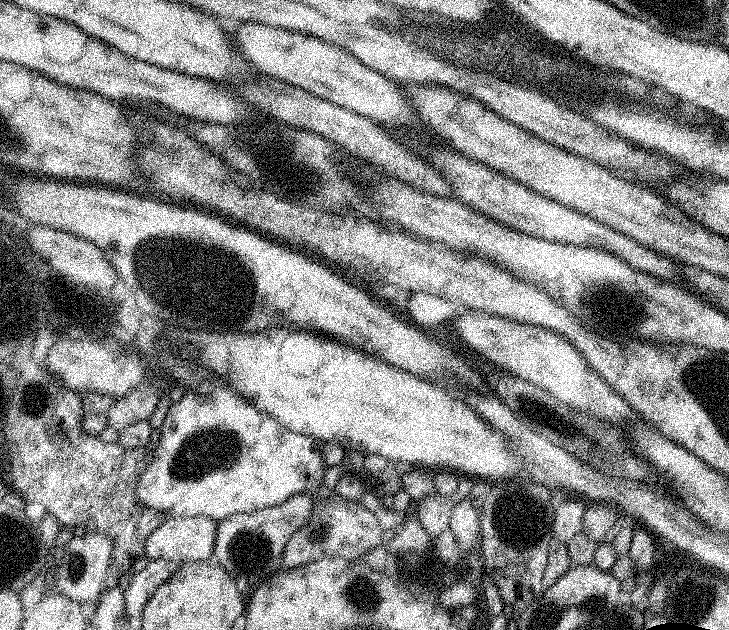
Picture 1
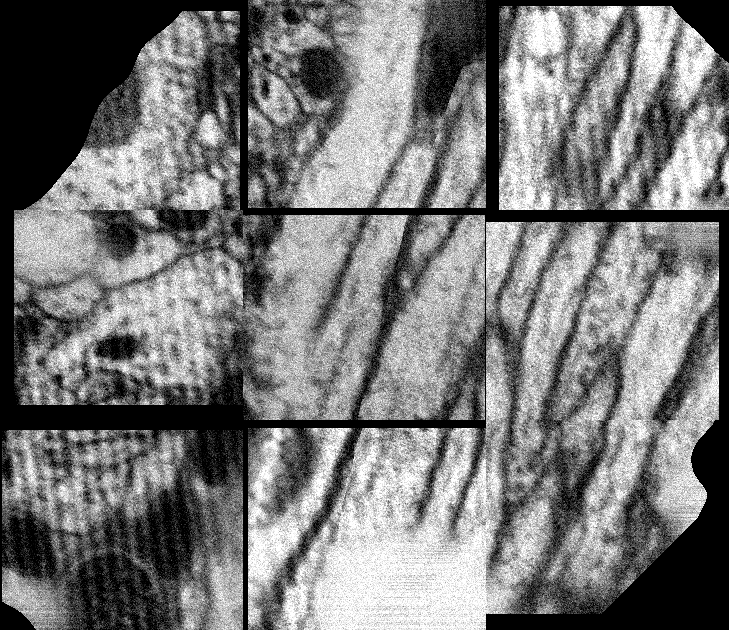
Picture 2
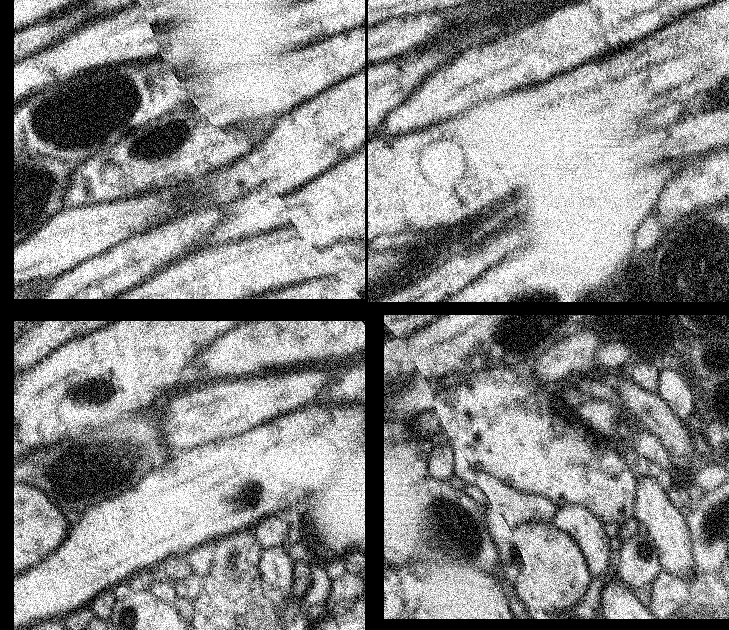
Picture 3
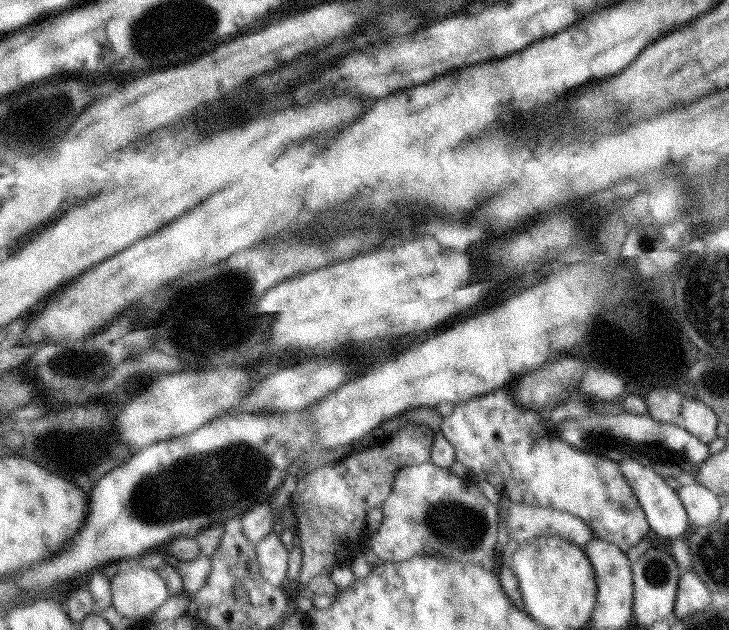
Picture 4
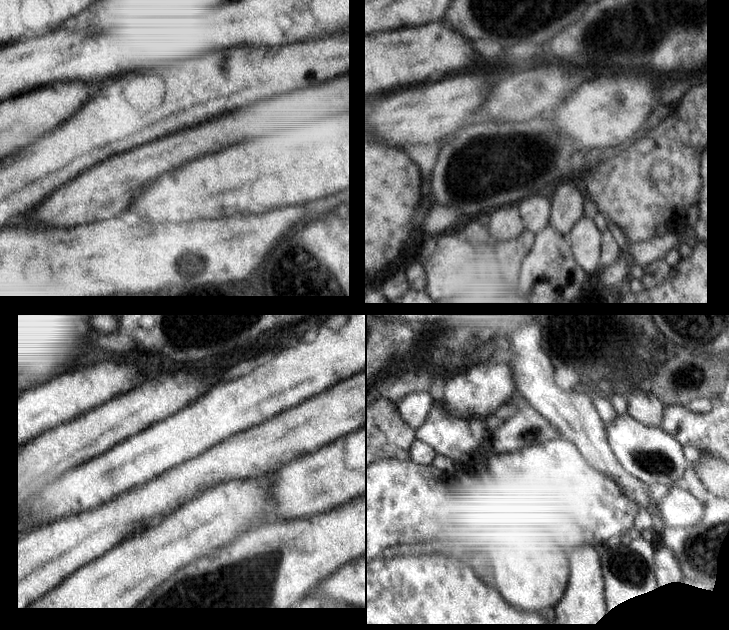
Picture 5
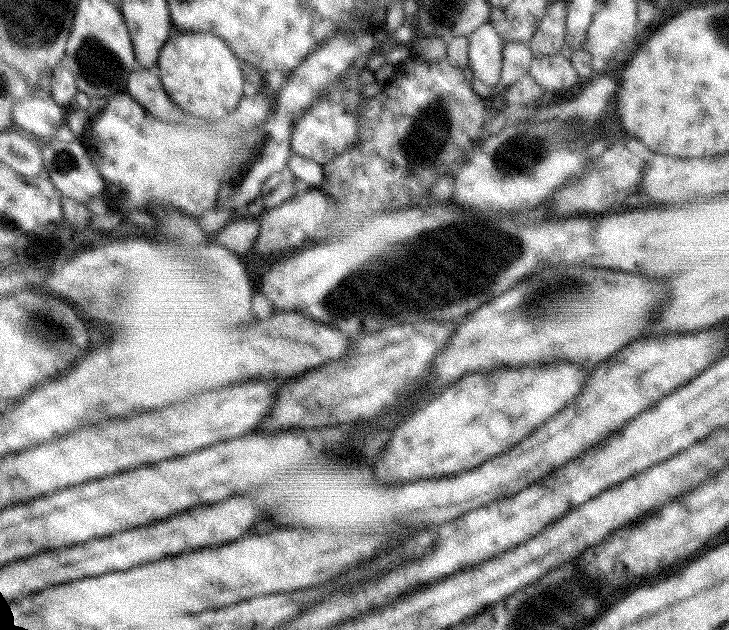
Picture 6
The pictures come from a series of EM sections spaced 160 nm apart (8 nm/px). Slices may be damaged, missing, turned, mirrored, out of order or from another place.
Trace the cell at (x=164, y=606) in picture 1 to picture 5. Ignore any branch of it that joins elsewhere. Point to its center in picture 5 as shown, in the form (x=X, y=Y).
(x=532, y=571)

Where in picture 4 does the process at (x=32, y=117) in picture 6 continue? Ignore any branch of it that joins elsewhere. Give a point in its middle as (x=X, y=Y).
(x=703, y=508)

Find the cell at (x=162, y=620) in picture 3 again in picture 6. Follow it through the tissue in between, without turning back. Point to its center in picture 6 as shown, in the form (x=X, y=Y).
(x=612, y=27)

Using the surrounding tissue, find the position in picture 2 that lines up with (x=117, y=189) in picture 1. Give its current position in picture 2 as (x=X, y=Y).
(x=281, y=595)

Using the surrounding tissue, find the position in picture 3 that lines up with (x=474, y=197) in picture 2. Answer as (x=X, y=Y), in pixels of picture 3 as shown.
(x=255, y=328)

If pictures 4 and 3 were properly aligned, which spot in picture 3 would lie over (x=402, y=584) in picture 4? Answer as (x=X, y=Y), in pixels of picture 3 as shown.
(x=405, y=588)

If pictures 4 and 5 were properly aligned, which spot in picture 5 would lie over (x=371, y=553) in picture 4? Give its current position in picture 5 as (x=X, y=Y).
(x=688, y=228)

